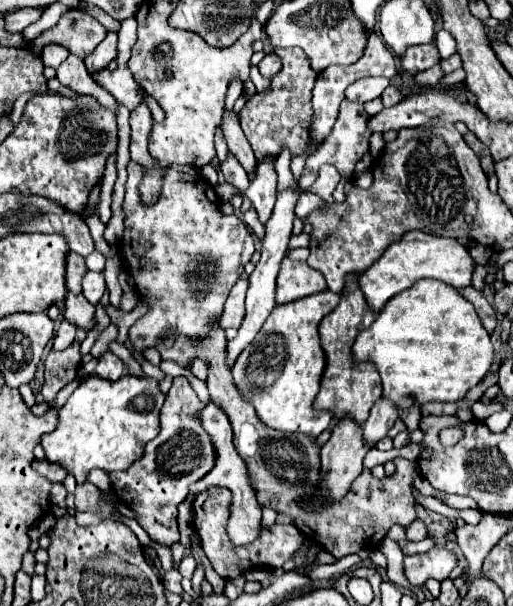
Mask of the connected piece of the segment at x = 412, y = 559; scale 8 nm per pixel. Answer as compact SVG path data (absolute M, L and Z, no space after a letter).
M432 547L420 555L406 555L404 557L404 575L412 585L424 585L426 579L434 577L444 581L450 571L456 567L454 553L448 549Z

